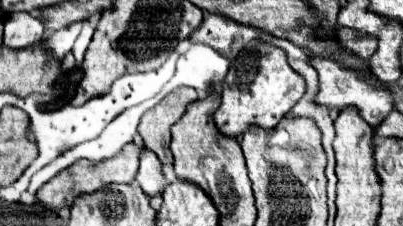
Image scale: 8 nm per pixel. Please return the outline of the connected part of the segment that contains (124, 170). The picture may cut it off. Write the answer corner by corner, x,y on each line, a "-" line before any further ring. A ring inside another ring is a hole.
126,144
122,148
120,154
116,154
114,158
106,160
106,162
88,162
88,160
78,160
74,162
70,168
58,172
50,182
46,182
38,192
36,192
36,200
38,204
42,204
44,208
50,210
60,210
64,206
70,206
74,196
82,196
82,194
92,194
102,190
108,184
130,184
138,172
138,158
140,152
144,150
142,144

